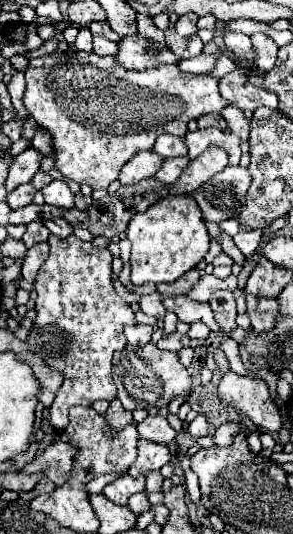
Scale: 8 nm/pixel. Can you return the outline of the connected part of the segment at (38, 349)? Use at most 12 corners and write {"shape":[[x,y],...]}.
{"shape":[[48,237],[28,343],[64,383],[68,409],[116,399],[112,355],[132,307],[112,285],[112,255]]}

